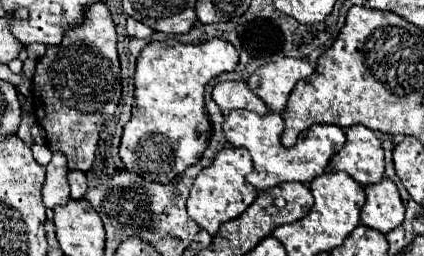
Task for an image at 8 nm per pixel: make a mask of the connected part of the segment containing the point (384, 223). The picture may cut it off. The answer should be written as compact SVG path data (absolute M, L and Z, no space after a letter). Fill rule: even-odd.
M383 178L379 184L369 184L365 194L367 202L361 210L361 224L387 234L403 222L405 206L399 198L397 186L391 180Z

